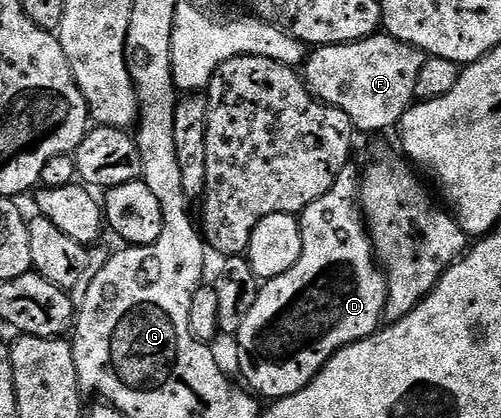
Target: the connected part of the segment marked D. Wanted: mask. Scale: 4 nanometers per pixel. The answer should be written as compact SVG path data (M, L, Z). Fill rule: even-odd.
M347 167L336 183L316 203L309 205L300 215L302 250L296 267L273 277L258 290L256 303L244 319L244 327L236 334L238 341L238 369L245 384L259 398L277 399L296 395L322 368L334 353L377 333L386 312L386 274L382 272L374 255L374 244L366 231L366 222L358 204L359 170Z

